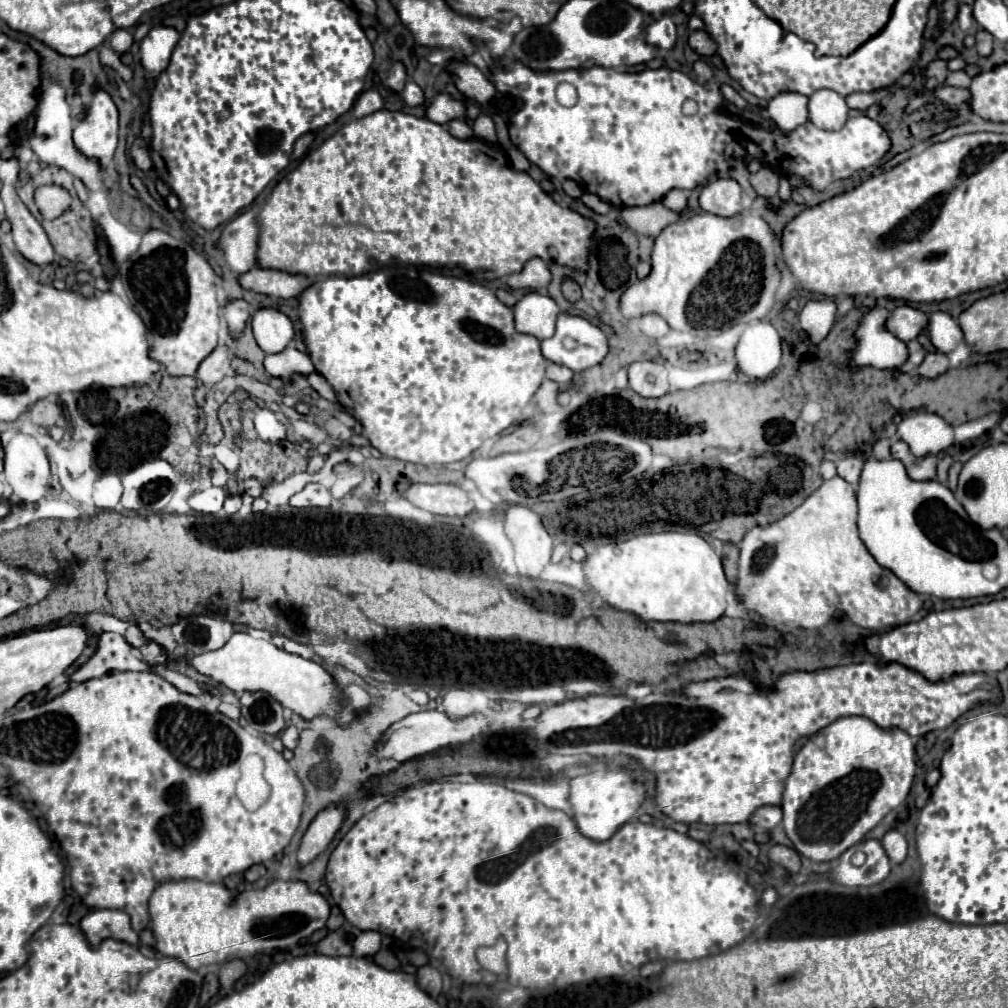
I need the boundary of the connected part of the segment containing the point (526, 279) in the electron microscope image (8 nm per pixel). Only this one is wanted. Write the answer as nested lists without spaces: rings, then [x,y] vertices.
[[[531,257],[519,273],[511,273],[507,277],[507,285],[511,289],[539,289],[547,287],[549,281],[551,281],[549,267],[539,257]]]

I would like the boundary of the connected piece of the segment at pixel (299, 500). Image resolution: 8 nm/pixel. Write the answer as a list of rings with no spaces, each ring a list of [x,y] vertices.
[[[309,483],[301,493],[295,493],[289,501],[293,507],[329,507],[331,493],[319,483]]]

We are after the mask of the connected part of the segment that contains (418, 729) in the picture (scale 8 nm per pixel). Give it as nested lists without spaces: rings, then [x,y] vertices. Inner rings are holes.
[[[433,709],[433,711],[421,711],[421,713],[413,713],[407,715],[405,719],[401,719],[399,723],[393,723],[385,733],[383,733],[383,743],[377,747],[377,755],[381,759],[397,759],[397,761],[409,761],[413,757],[419,755],[427,755],[445,747],[455,747],[461,743],[469,743],[473,737],[477,737],[479,733],[483,733],[485,725],[489,725],[491,721],[485,717],[485,713],[477,711],[473,715],[467,715],[459,721],[453,721],[447,717],[447,713],[443,709]]]

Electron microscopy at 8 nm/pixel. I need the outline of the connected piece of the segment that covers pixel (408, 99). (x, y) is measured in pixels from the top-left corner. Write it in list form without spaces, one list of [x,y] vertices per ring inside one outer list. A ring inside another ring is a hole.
[[[407,81],[405,83],[405,89],[401,91],[401,97],[403,97],[403,101],[409,107],[415,107],[415,105],[423,105],[423,91],[421,91],[421,87],[417,85],[417,83],[413,83],[413,81]]]

